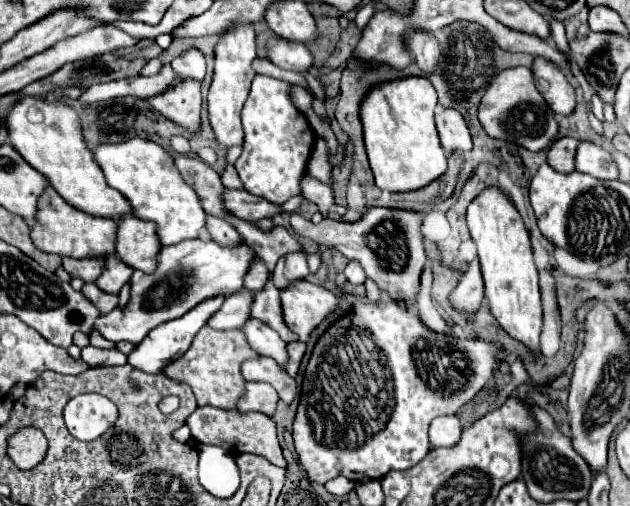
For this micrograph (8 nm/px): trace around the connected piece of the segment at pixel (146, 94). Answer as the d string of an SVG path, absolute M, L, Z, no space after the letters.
M164 64L158 74L148 76L148 78L124 78L124 80L114 80L114 82L90 86L80 96L80 100L86 104L92 104L92 102L128 96L128 94L134 94L138 98L152 98L156 94L166 92L168 88L174 88L180 80L184 80L184 78L180 74L176 74L170 64Z

